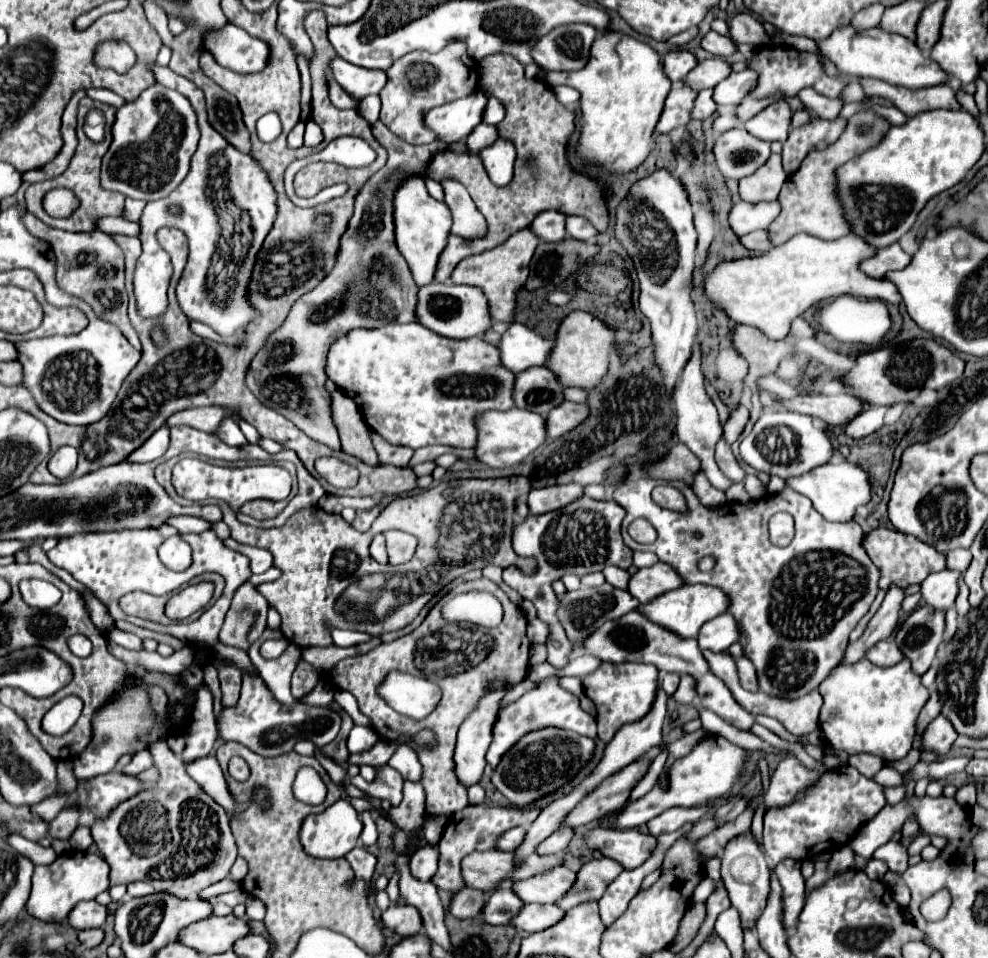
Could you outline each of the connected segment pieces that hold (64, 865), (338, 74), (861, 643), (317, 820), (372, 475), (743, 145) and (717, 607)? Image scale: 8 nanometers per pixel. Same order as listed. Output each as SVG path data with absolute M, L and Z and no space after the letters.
M90 852L62 854L50 866L36 866L34 876L32 876L32 892L30 892L30 900L26 902L26 910L28 910L28 914L32 914L44 922L66 920L68 912L78 902L94 900L100 892L108 890L108 886L110 886L108 874L110 874L110 866L98 854L90 854Z
M332 58L328 66L334 80L344 88L344 92L348 92L358 102L370 94L378 94L386 84L386 72L382 70L366 70L348 64L342 58Z
M890 586L880 610L870 620L870 624L868 624L866 632L862 634L862 638L848 646L844 662L852 664L852 660L862 660L864 652L870 646L874 646L878 640L890 636L896 630L898 618L900 618L900 612L902 612L902 600L904 600L904 590L900 586Z
M338 800L336 804L328 806L324 812L316 816L308 816L304 820L300 830L300 842L304 846L304 852L314 858L342 858L358 844L360 832L362 832L360 814L348 802Z
M344 454L342 460L360 470L360 484L356 484L356 488L348 488L348 490L338 490L338 488L332 488L330 484L326 484L324 488L330 490L334 496L374 496L374 494L394 496L394 494L406 494L406 492L414 490L416 474L412 472L412 468L398 468L398 466L390 466L390 464L370 466L350 454Z
M742 126L732 128L716 138L714 158L720 174L740 180L754 174L770 156L770 142L750 136Z
M694 584L694 586L682 586L682 588L670 590L666 594L660 594L656 598L652 598L650 602L640 604L638 612L642 616L646 616L650 622L676 634L678 638L688 640L688 638L696 638L700 626L706 620L712 620L712 616L718 616L720 612L724 612L726 606L728 606L728 598L724 598L724 592L718 592L718 588L712 588L712 586Z

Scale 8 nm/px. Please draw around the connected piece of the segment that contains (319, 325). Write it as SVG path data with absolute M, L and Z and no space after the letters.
M380 120L372 124L372 134L388 150L388 162L356 196L356 210L348 230L340 238L334 268L312 292L306 292L294 302L282 326L268 336L264 348L252 358L246 372L246 386L262 404L292 420L312 440L336 450L340 450L340 438L330 418L328 398L334 384L324 376L328 346L332 340L354 328L380 328L416 320L414 308L418 286L394 242L392 192L404 176L416 174L428 178L428 148L432 148L432 144L412 146L392 134Z

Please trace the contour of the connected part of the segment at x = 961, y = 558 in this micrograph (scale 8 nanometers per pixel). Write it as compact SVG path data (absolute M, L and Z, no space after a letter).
M960 548L960 550L952 550L952 552L948 552L948 564L946 564L946 568L948 568L948 570L964 572L964 570L968 568L970 560L972 560L970 550L964 550L964 548Z

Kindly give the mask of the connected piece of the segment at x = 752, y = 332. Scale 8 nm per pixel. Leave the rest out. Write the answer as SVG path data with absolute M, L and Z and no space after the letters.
M796 318L796 320L792 322L790 334L788 334L784 340L768 340L768 338L766 338L760 330L756 330L756 328L734 326L734 330L732 330L732 344L734 344L734 348L744 356L744 360L746 360L748 366L750 366L750 368L748 368L748 374L746 374L746 380L744 380L744 384L752 390L750 424L756 422L756 418L760 416L760 410L762 410L762 404L760 404L760 400L758 400L758 386L756 386L756 380L758 380L760 376L764 376L764 374L774 372L776 366L780 364L780 360L792 356L792 352L794 352L794 342L796 342L798 338L812 338L812 336L814 336L814 328L812 328L808 322L804 322L802 318Z

